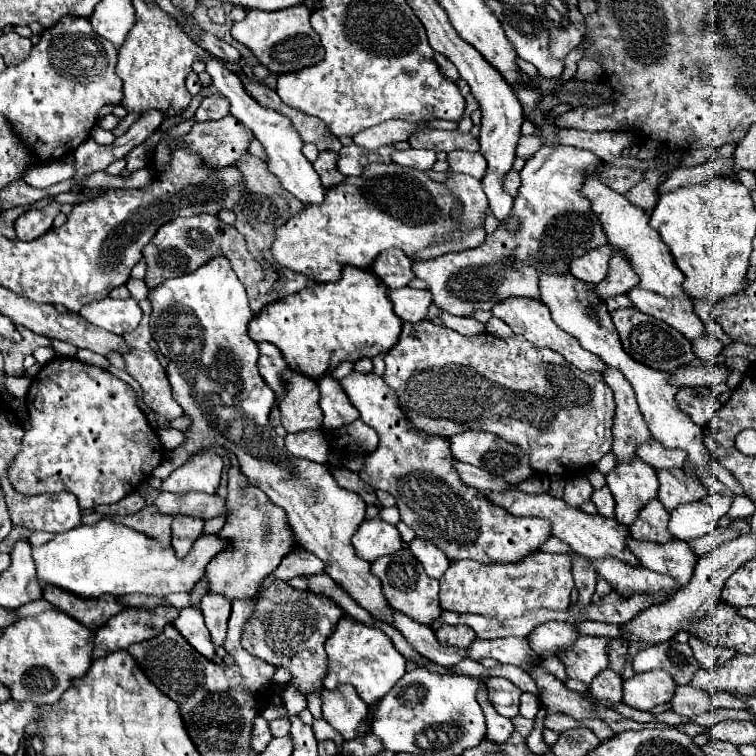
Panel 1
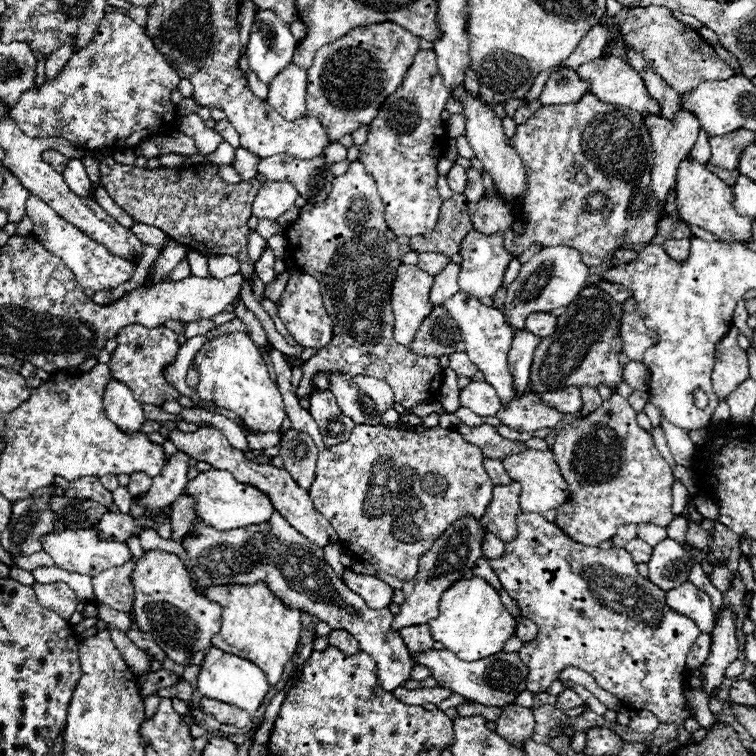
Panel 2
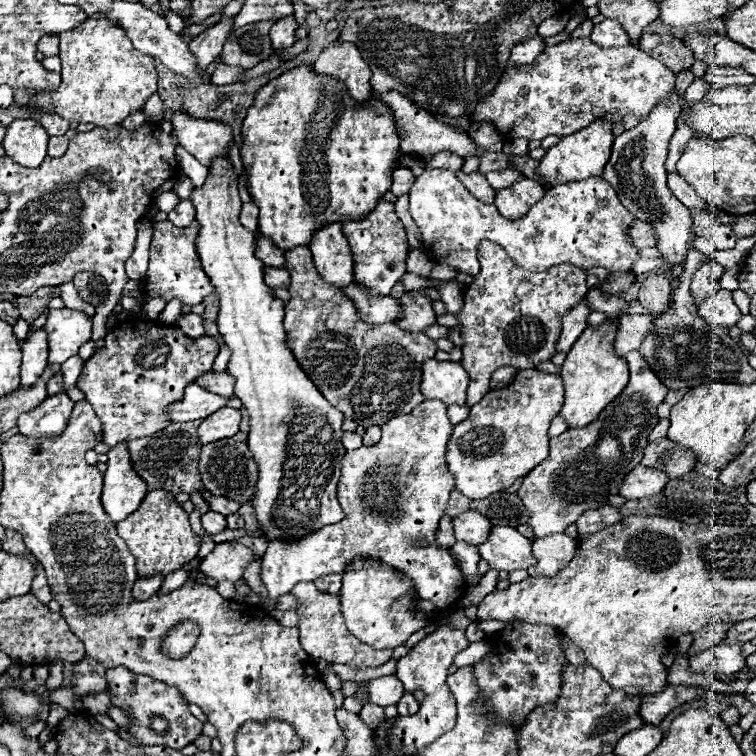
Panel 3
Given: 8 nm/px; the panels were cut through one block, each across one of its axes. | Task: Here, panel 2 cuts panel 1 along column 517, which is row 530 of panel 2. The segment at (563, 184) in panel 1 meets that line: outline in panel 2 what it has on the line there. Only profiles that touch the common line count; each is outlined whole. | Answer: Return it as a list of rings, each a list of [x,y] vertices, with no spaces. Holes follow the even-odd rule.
[[[274,512],[266,524],[252,524],[250,528],[236,528],[230,532],[202,526],[202,520],[196,520],[194,534],[186,536],[182,546],[188,552],[192,570],[202,588],[254,584],[264,580],[286,606],[324,620],[332,630],[350,632],[358,640],[360,652],[366,652],[376,660],[378,684],[386,692],[394,692],[410,680],[414,660],[400,634],[392,630],[392,612],[388,608],[378,612],[366,608],[364,600],[350,592],[350,588],[346,588],[346,584],[326,564],[322,548],[296,532],[278,512]]]

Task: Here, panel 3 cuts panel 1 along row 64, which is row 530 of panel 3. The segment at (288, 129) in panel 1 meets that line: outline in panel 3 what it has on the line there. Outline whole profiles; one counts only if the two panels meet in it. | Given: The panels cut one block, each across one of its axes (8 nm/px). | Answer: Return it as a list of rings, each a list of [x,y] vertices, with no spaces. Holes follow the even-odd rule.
[[[208,510],[208,512],[202,516],[202,526],[204,526],[204,530],[206,530],[208,534],[218,534],[218,532],[226,530],[226,516]]]

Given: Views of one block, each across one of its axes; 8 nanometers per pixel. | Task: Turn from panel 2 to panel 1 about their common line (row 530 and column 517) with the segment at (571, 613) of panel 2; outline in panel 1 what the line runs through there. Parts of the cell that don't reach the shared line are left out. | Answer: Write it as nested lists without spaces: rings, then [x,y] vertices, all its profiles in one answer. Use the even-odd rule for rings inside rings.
[[[352,372],[344,380],[340,380],[344,392],[352,400],[352,404],[358,408],[360,418],[372,426],[378,436],[378,448],[364,458],[364,466],[360,468],[360,478],[366,480],[376,490],[384,490],[396,498],[396,506],[400,510],[400,520],[410,526],[416,536],[432,542],[438,546],[448,560],[476,560],[482,564],[494,564],[494,562],[520,562],[522,558],[530,556],[530,552],[538,552],[540,546],[552,536],[550,534],[550,522],[542,518],[516,518],[512,514],[506,514],[500,506],[494,506],[484,494],[478,494],[478,490],[466,486],[460,478],[458,472],[454,470],[454,456],[450,452],[450,440],[422,434],[420,430],[414,430],[402,414],[402,408],[398,406],[398,396],[386,382],[376,376],[374,372],[368,374],[358,374]]]

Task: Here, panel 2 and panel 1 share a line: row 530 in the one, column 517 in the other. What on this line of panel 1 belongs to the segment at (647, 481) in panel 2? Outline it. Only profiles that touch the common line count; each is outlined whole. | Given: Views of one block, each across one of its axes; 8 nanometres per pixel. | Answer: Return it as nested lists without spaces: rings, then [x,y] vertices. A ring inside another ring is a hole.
[[[534,552],[516,564],[484,566],[474,560],[452,562],[440,578],[440,606],[450,612],[472,612],[494,616],[498,620],[522,616],[534,608],[568,610],[574,588],[568,554]]]

